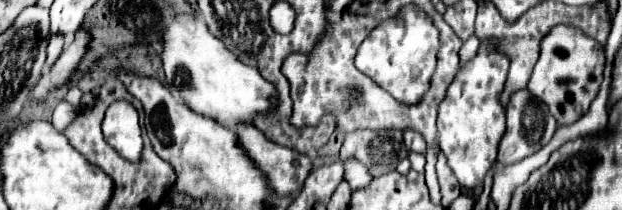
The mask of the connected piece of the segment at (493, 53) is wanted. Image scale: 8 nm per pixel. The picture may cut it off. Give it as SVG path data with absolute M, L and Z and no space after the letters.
M493 40L479 46L477 56L455 76L439 104L439 144L449 160L449 168L457 176L459 184L467 190L483 184L485 174L497 160L499 142L505 134L505 110L499 104L499 94L507 78L509 60L499 54L495 46L497 44Z

